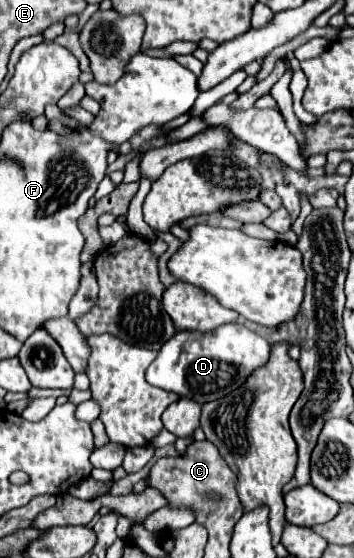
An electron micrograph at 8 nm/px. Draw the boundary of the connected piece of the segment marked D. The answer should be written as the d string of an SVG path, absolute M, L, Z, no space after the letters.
M238 323L222 325L210 333L178 331L162 345L156 361L146 371L146 381L202 405L238 389L258 367L268 363L270 349L272 345L264 337L238 327Z

